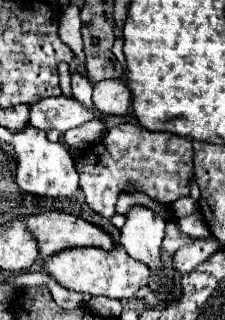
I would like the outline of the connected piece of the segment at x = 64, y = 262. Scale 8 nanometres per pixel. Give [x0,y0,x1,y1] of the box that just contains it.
[44,245,148,299]

